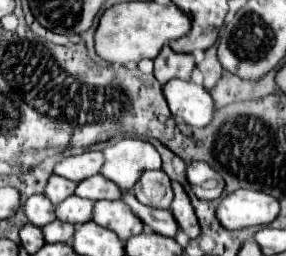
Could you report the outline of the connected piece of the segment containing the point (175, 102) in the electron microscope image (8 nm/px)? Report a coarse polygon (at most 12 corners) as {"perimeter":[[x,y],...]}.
{"perimeter":[[170,80],[162,94],[170,112],[204,128],[214,114],[204,86]]}

